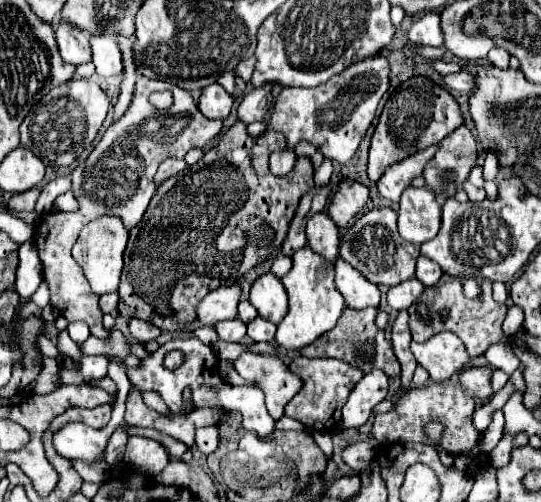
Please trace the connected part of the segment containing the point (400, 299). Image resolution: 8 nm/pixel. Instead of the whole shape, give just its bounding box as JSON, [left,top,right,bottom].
[388,279,424,311]

